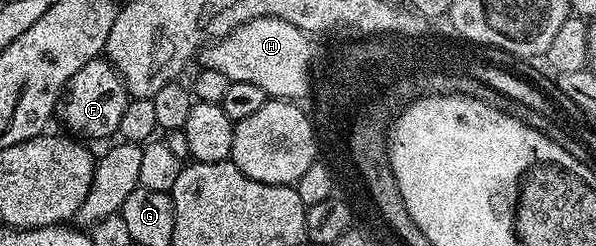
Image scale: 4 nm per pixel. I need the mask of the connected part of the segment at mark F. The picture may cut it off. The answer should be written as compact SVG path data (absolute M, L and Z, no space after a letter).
M96 58L85 62L85 66L81 66L77 74L73 74L67 87L63 89L57 105L57 120L68 128L64 128L68 133L88 141L103 140L111 135L114 137L121 126L121 114L125 114L128 99L125 82L119 76L118 70L111 65L111 61Z

